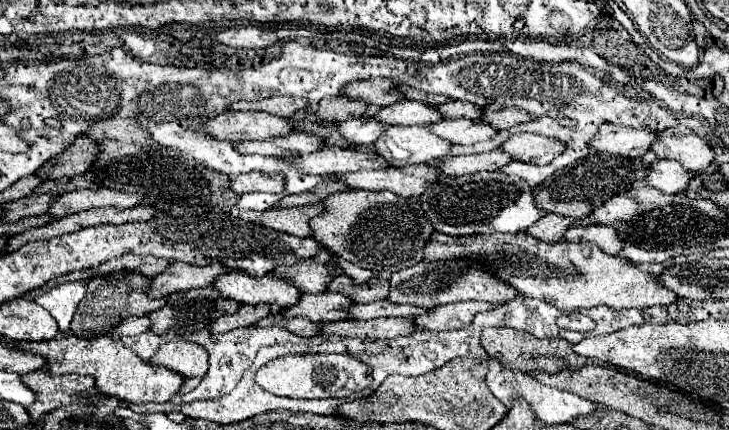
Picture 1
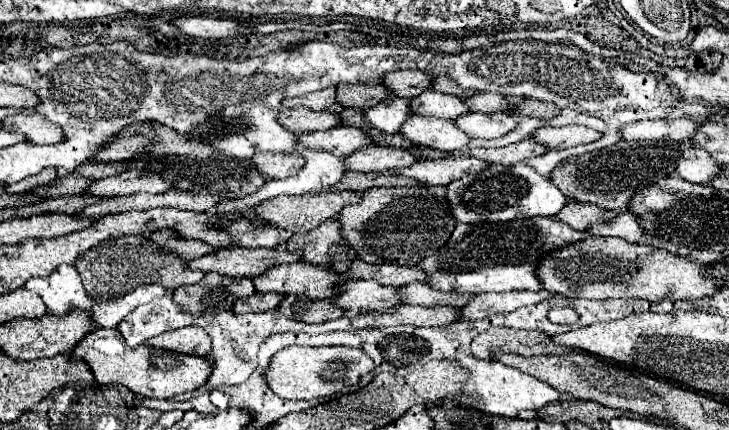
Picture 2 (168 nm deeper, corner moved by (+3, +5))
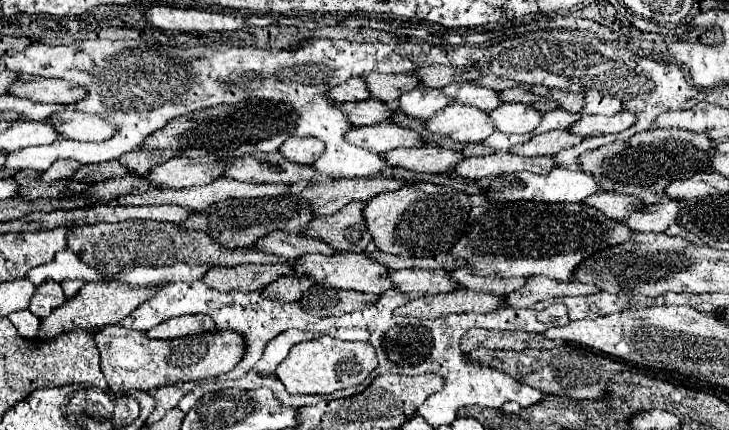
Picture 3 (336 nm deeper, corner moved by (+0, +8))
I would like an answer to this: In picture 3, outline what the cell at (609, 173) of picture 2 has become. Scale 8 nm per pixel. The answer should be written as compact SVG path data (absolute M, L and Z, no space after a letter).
M648 129L580 155L578 165L584 173L592 175L598 181L602 191L634 195L644 205L652 205L664 197L664 187L670 181L708 171L710 153L712 143L706 133L690 133L682 129Z

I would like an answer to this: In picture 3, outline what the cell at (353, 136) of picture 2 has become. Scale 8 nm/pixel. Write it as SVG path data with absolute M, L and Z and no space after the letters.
M376 123L370 127L352 127L344 139L356 147L368 149L372 153L386 153L396 147L422 147L426 145L422 137L412 131L398 127L394 123Z

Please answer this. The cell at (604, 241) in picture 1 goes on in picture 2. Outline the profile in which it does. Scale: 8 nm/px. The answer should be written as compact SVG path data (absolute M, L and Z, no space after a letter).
M623 212L613 220L601 222L591 226L587 232L591 232L593 236L619 236L623 240L629 242L639 242L643 236L643 228L639 224L639 216L635 216L633 212Z

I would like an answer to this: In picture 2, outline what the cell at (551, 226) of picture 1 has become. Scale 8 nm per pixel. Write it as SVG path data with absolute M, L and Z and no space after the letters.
M571 200L557 214L557 220L569 224L575 230L587 230L591 224L597 224L597 222L603 222L603 220L611 220L615 216L617 216L617 212L613 212L613 210L605 210L605 208L599 208L595 204L585 204L585 202Z

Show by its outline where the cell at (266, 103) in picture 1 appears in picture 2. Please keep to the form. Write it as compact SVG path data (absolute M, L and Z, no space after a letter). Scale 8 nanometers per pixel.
M331 86L331 88L317 90L317 92L299 96L299 98L285 98L285 100L283 100L283 106L285 106L285 108L307 106L307 108L311 108L311 110L327 110L327 108L333 108L333 106L337 104L335 92L337 92L337 88Z

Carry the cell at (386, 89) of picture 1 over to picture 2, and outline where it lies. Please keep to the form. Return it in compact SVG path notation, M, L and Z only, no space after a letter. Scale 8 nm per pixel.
M399 70L399 72L391 72L383 78L383 84L401 98L415 98L425 90L431 90L433 86L433 78L427 76L425 72L417 72L417 70Z

